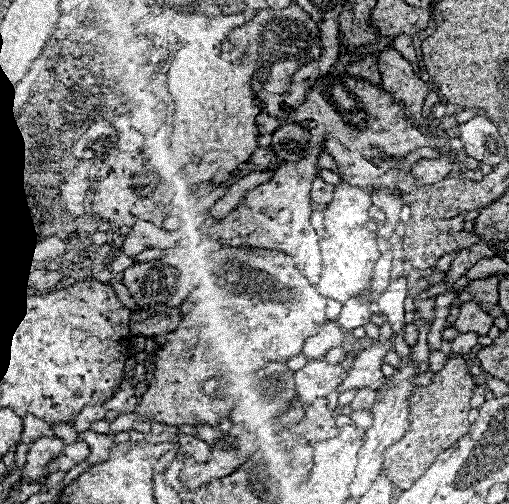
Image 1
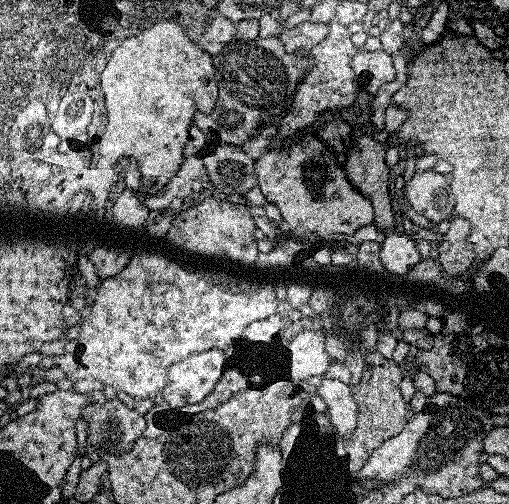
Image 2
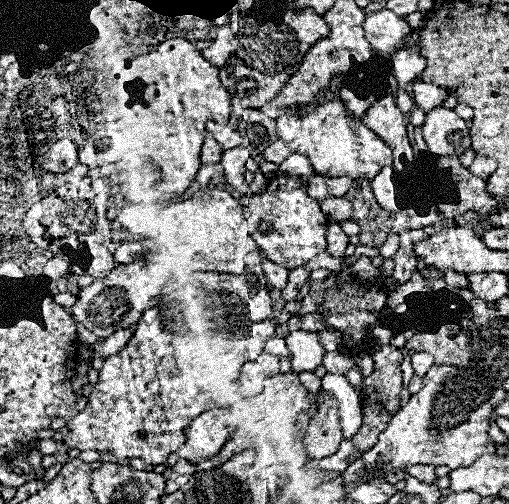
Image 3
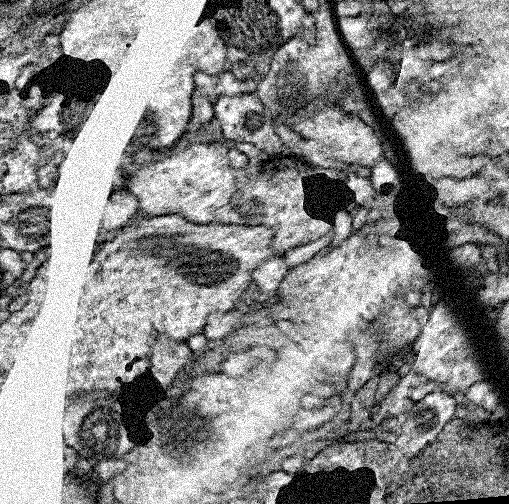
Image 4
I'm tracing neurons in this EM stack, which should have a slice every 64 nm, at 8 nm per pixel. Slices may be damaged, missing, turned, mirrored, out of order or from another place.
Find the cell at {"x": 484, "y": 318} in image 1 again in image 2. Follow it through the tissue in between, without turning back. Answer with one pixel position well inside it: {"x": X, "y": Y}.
{"x": 415, "y": 319}

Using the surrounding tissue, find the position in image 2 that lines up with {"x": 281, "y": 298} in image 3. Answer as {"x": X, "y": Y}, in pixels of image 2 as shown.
{"x": 288, "y": 297}

